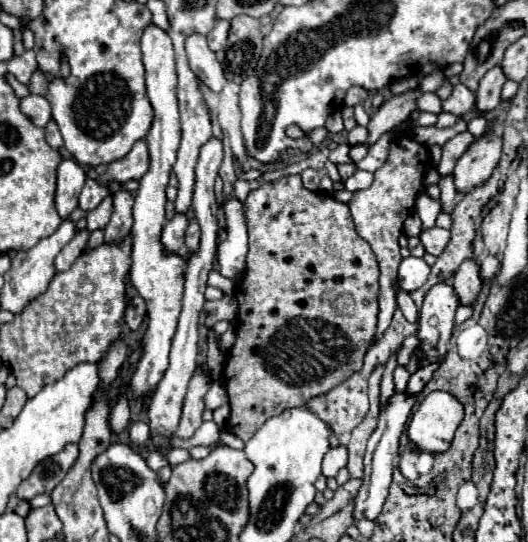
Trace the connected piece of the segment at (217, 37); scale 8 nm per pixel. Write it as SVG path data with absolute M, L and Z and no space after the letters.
M217 21L215 27L207 33L207 41L209 41L209 49L211 51L219 51L223 49L225 41L227 41L227 35L229 35L229 21Z

